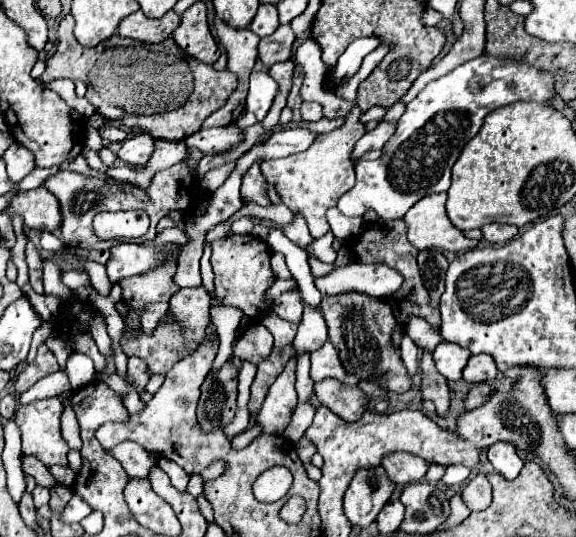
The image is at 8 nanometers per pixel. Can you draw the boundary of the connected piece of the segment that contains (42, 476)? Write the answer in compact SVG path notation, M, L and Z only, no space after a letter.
M23 456L23 470L25 470L25 474L33 476L33 478L37 480L37 484L41 484L41 486L45 486L45 488L51 488L51 486L57 482L57 480L51 476L51 472L47 470L47 466L45 466L43 462L35 460L35 458Z

